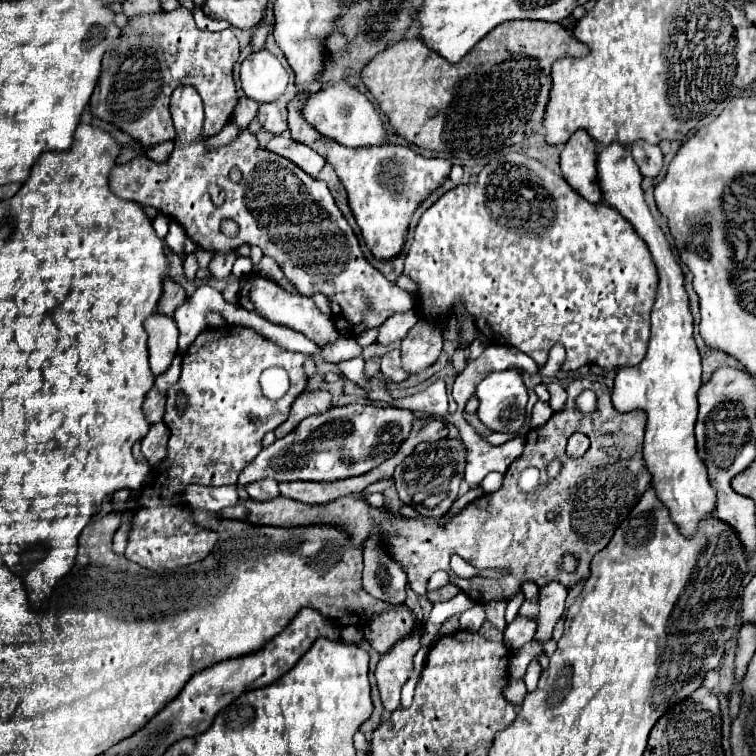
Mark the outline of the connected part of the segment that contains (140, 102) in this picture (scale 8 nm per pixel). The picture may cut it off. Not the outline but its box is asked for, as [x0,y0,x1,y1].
[90,6,240,146]

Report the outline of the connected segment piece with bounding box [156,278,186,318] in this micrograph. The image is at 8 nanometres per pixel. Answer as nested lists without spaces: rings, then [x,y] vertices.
[[[170,278],[164,282],[164,292],[162,292],[162,298],[158,302],[158,308],[156,312],[162,314],[162,316],[168,316],[172,318],[176,308],[186,300],[186,294],[184,294],[184,288],[180,284],[174,284]]]

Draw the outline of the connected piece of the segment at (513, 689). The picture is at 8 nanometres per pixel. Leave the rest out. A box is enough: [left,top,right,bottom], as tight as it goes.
[502,678,528,706]

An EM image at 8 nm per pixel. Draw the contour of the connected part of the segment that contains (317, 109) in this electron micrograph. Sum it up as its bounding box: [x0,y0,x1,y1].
[302,82,386,146]

